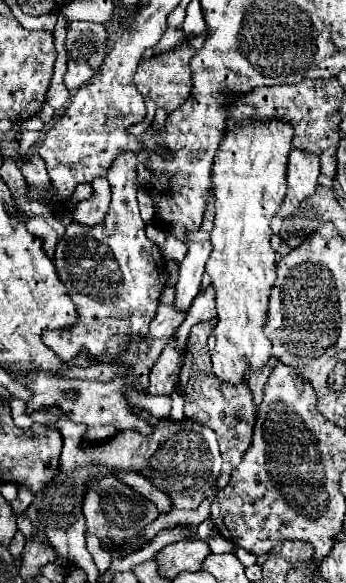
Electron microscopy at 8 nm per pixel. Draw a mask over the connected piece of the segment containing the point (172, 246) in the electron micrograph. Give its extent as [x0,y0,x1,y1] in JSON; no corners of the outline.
[161,234,187,262]

